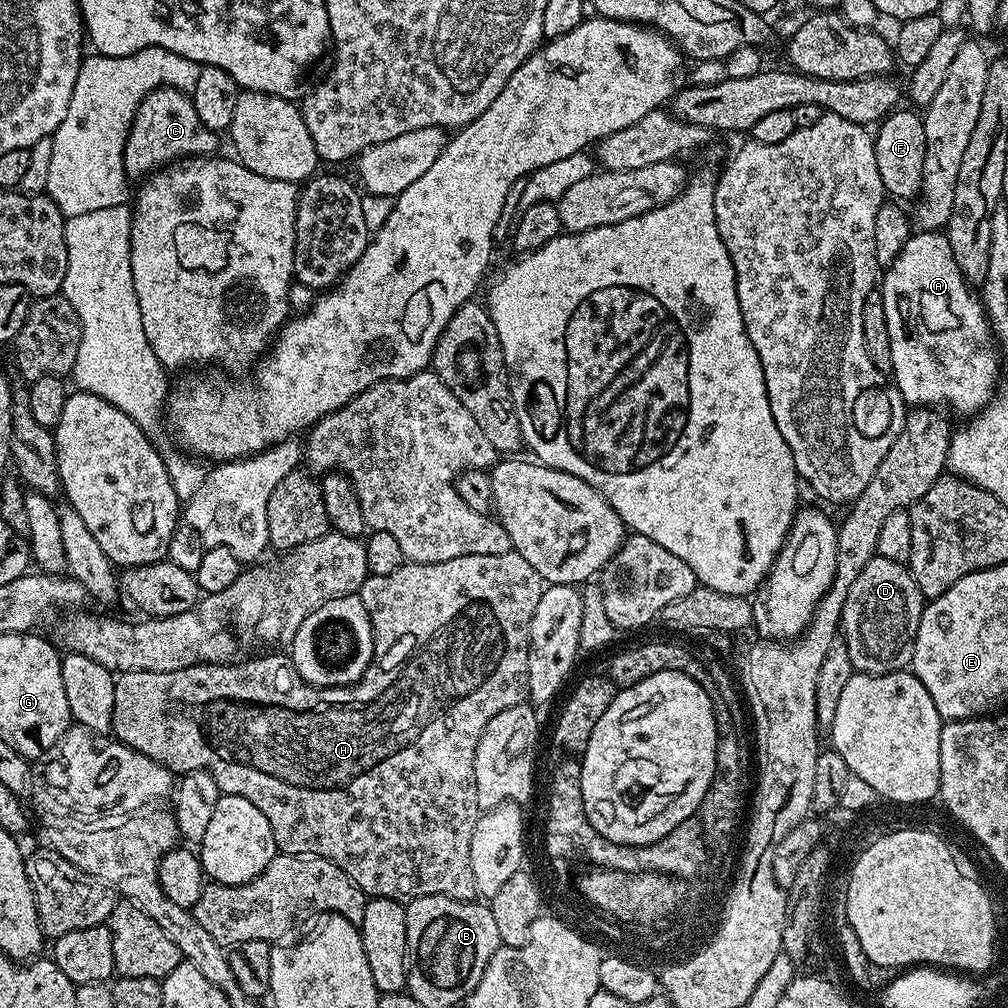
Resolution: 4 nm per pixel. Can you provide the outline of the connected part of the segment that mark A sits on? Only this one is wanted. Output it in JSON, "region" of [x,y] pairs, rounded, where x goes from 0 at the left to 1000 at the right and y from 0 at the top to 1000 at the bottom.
{"region":[[[933,228],[902,233],[878,270],[872,292],[883,331],[883,373],[898,402],[945,405],[955,415],[971,409],[989,392],[994,354],[973,295],[950,268],[939,233]]]}

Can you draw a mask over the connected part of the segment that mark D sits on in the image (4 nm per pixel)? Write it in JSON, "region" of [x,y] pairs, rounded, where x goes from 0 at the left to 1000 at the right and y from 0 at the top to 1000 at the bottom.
{"region":[[[866,552],[851,569],[850,576],[841,583],[836,602],[833,629],[848,666],[869,671],[898,666],[905,658],[911,617],[918,598],[900,559]]]}

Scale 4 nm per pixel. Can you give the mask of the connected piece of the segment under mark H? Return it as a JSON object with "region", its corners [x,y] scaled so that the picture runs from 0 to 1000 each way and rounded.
{"region":[[[507,547],[502,550],[487,552],[486,550],[466,550],[458,554],[446,554],[446,558],[431,558],[430,560],[410,560],[403,558],[391,569],[379,569],[371,571],[366,569],[359,577],[356,585],[356,593],[363,601],[367,609],[369,618],[369,650],[371,652],[365,664],[359,669],[359,673],[350,679],[342,679],[340,683],[316,683],[314,679],[306,679],[298,672],[296,665],[290,660],[289,650],[282,651],[258,651],[255,655],[246,655],[243,659],[226,659],[227,657],[215,657],[212,659],[193,659],[181,665],[172,667],[121,667],[114,672],[113,681],[113,708],[111,709],[110,729],[116,730],[118,737],[125,742],[132,742],[134,746],[141,747],[142,750],[149,751],[153,756],[157,756],[163,762],[170,762],[172,767],[182,768],[192,764],[206,763],[212,772],[214,779],[218,781],[219,787],[224,790],[239,790],[244,792],[244,796],[252,796],[260,808],[264,808],[264,815],[268,815],[268,823],[272,823],[272,835],[275,846],[283,849],[318,849],[321,853],[331,855],[346,869],[351,876],[359,882],[362,890],[387,891],[404,895],[414,893],[420,889],[449,889],[451,893],[472,893],[474,886],[470,875],[470,863],[466,863],[466,831],[470,831],[472,817],[476,814],[478,803],[474,800],[474,780],[470,772],[470,748],[474,744],[474,732],[478,732],[478,724],[482,724],[482,716],[490,712],[490,708],[498,708],[511,698],[521,697],[524,688],[524,638],[526,637],[526,617],[530,613],[530,605],[534,605],[534,597],[538,593],[542,577],[518,554],[514,549]]]}

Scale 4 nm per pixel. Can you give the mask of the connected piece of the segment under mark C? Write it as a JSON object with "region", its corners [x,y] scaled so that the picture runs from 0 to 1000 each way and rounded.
{"region":[[[173,86],[154,87],[135,107],[123,146],[123,170],[128,176],[143,177],[180,157],[209,155],[215,150],[218,138],[196,117],[188,92]]]}

